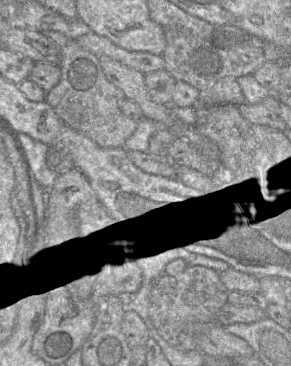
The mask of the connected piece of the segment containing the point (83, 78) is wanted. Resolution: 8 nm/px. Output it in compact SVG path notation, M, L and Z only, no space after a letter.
M48 31L44 34L60 49L58 65L61 69L59 82L47 92L45 101L68 126L84 133L101 147L124 146L136 130L138 121L128 118L121 112L119 106L125 98L124 93L107 79L99 57L83 49L76 39L68 38L60 32Z

